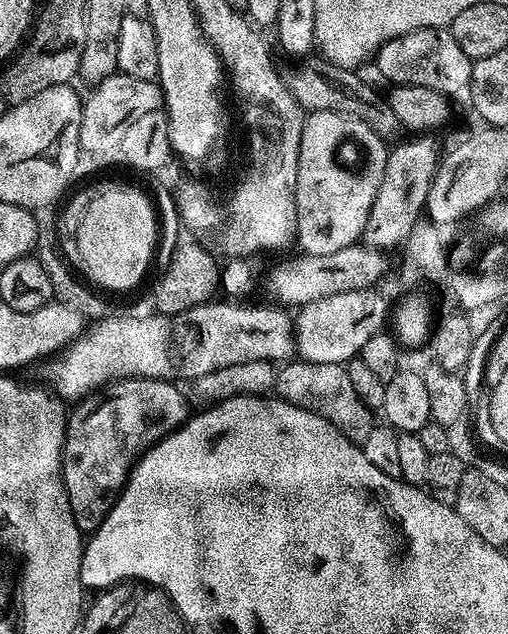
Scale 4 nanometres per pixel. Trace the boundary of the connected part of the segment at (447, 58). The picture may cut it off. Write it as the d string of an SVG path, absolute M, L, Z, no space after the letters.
M421 28L379 45L376 51L378 72L391 85L424 86L449 98L470 104L470 83L474 61L460 50L449 28Z

